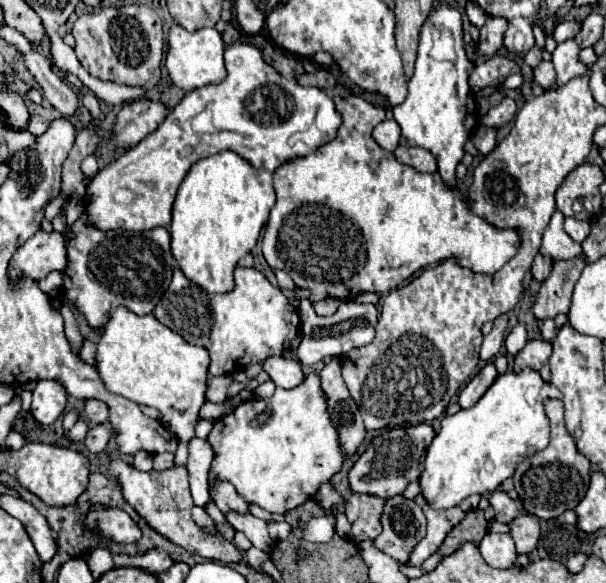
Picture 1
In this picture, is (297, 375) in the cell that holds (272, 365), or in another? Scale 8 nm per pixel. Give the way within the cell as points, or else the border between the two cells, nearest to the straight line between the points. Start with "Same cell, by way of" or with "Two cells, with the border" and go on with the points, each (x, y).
Same cell, by way of (286, 365)

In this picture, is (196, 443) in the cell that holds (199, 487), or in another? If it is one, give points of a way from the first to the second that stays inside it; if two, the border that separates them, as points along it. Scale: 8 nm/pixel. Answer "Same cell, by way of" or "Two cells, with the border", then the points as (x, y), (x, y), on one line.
Same cell, by way of (201, 485)

